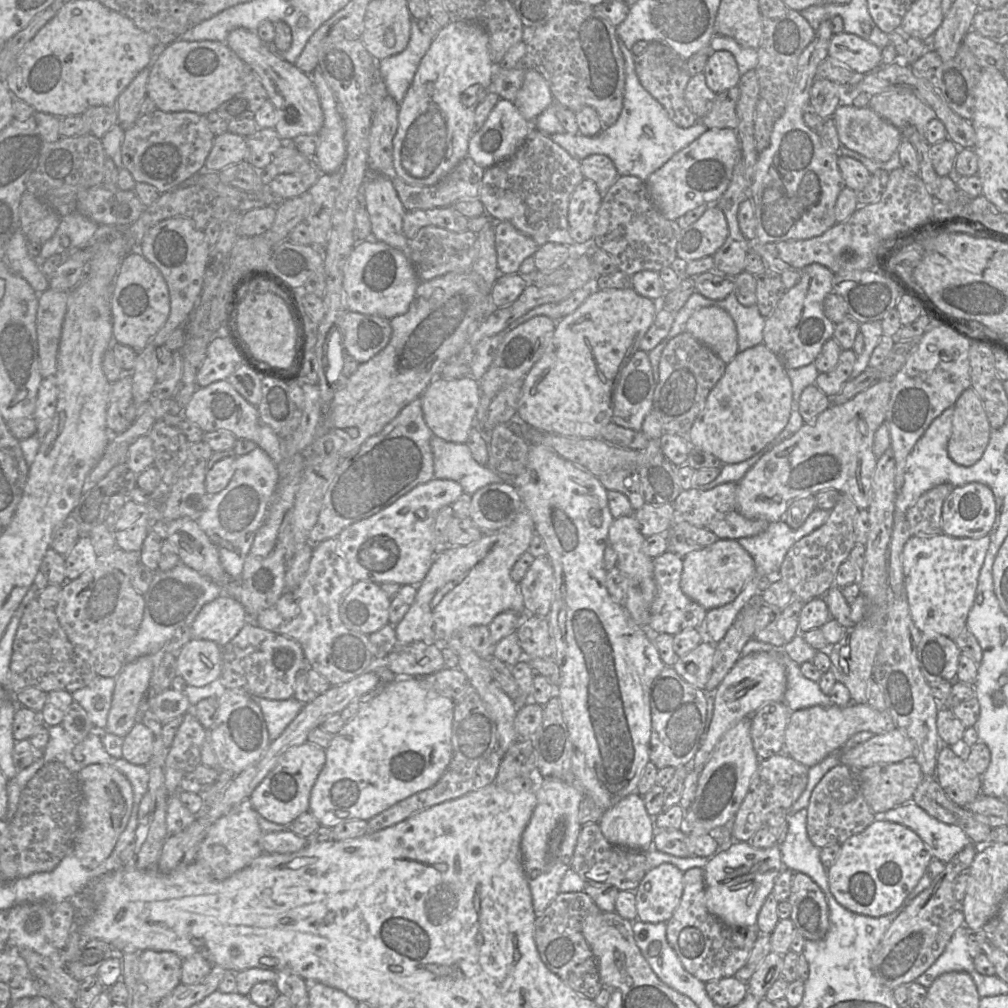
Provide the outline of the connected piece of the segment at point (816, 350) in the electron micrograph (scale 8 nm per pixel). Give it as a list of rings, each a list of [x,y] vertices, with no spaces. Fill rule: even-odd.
[[[813,263],[800,270],[801,279],[791,289],[786,290],[772,314],[766,318],[763,329],[763,343],[771,350],[788,369],[807,366],[815,361],[821,352],[823,344],[833,338],[835,324],[829,320],[823,310],[823,301],[833,292],[833,279],[835,274],[827,267]]]

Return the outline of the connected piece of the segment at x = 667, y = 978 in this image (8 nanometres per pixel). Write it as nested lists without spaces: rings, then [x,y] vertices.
[[[632,922],[636,944],[661,981],[688,996],[696,1005],[705,997],[709,997],[704,982],[704,987],[686,986],[687,977],[691,974],[684,969],[674,949],[669,945],[665,922]]]

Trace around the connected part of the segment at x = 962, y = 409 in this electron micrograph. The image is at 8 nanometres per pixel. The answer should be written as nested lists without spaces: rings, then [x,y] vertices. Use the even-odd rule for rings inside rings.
[[[972,387],[967,388],[954,405],[952,433],[948,442],[950,458],[959,465],[972,466],[982,457],[991,431],[981,398]]]

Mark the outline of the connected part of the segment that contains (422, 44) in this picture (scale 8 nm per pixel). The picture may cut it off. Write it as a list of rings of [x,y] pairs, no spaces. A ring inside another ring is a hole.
[[[412,17],[407,47],[396,55],[377,61],[388,95],[392,96],[397,104],[402,102],[432,40],[433,38],[419,29],[416,19]]]

